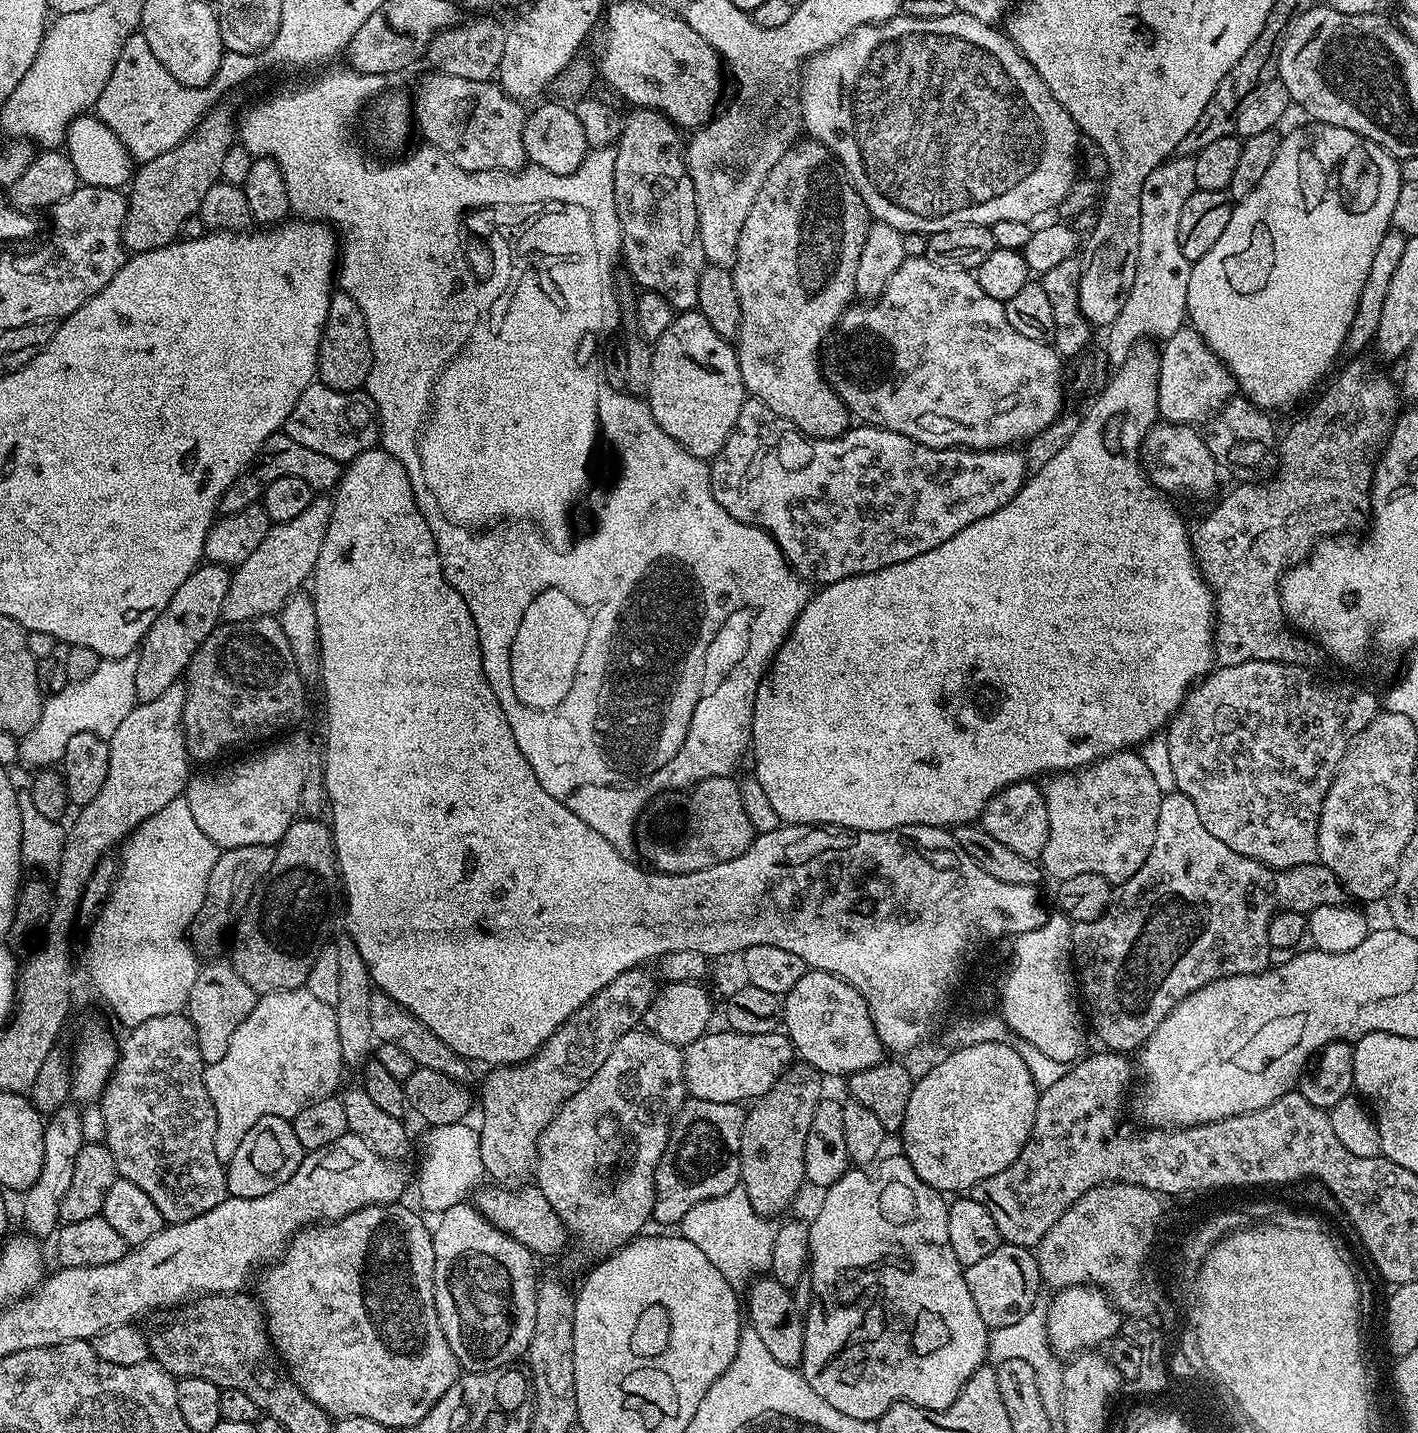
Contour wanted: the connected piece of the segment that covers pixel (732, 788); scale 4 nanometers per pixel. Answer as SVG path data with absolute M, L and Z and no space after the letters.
M711 776L693 784L689 792L662 792L651 800L652 805L649 808L647 805L636 820L634 848L637 853L640 851L639 859L655 871L690 874L694 870L706 870L706 866L718 866L718 862L738 858L752 845L750 818L746 818L740 786L732 776Z

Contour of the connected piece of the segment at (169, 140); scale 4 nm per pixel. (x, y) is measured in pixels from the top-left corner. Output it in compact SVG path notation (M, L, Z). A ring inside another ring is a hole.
M143 34L132 35L122 46L110 80L96 102L95 119L114 130L133 161L145 164L181 144L200 125L204 114L212 111L219 101L216 99L235 84L246 83L259 70L260 61L259 55L243 56L229 52L222 58L212 83L205 88L191 88L182 86L182 82L178 82L178 78L154 58L154 50L150 50L150 42L146 42Z

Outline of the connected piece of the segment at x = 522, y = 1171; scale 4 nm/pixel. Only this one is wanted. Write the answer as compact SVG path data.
M638 967L638 968L631 968L630 970L626 970L622 974L618 974L618 978L614 978L614 982L610 982L605 988L603 988L602 990L598 990L596 993L594 993L590 997L590 999L586 1001L586 1003L583 1004L581 1008L577 1010L577 1012L575 1012L574 1015L568 1017L568 1021L565 1024L563 1024L562 1027L557 1028L556 1033L551 1038L549 1038L548 1041L546 1041L546 1043L543 1046L541 1046L539 1050L534 1053L532 1057L529 1058L529 1060L524 1061L523 1064L509 1064L507 1066L496 1066L496 1067L493 1067L491 1071L489 1071L492 1073L490 1073L489 1076L486 1077L484 1080L484 1121L482 1121L481 1123L479 1122L478 1129L479 1129L480 1138L481 1138L482 1166L484 1167L485 1173L487 1173L489 1177L491 1177L492 1175L493 1178L496 1179L493 1181L512 1182L508 1180L524 1180L527 1178L527 1176L529 1179L529 1177L533 1175L534 1169L538 1163L538 1145L540 1143L540 1136L544 1133L544 1127L547 1126L547 1124L551 1122L554 1117L556 1117L557 1110L562 1107L562 1105L564 1104L566 1100L571 1098L574 1095L574 1093L576 1093L576 1091L579 1090L579 1088L583 1086L584 1083L587 1082L587 1080L589 1080L590 1078L594 1078L594 1074L598 1074L598 1066L602 1066L602 1062L606 1062L606 1057L610 1055L610 1050L614 1050L614 1046L618 1042L618 1038L622 1038L623 1036L625 1036L625 1034L627 1034L627 1032L633 1031L633 1029L635 1029L637 1025L641 1023L642 1017L646 1014L646 1010L650 1006L650 1002L655 998L656 993L658 991L657 981L654 979L654 976L653 976L654 981L652 981L651 974L644 971L645 969L643 967Z

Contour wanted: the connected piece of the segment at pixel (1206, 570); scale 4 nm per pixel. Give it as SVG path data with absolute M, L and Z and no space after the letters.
M1364 358L1349 359L1352 361L1337 374L1320 401L1301 420L1294 421L1285 436L1283 433L1279 437L1280 469L1276 477L1265 484L1238 485L1205 514L1197 528L1191 529L1192 559L1214 597L1214 660L1219 667L1238 666L1251 660L1316 666L1322 657L1315 639L1290 627L1280 601L1280 580L1288 569L1308 558L1321 538L1360 530L1369 523L1374 465L1402 405L1397 381L1395 384L1382 369L1360 359Z

